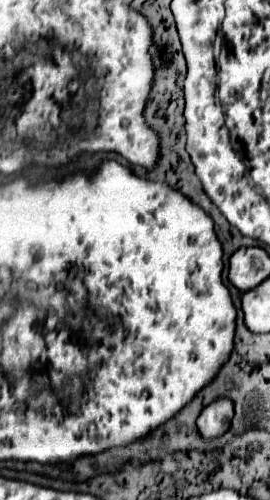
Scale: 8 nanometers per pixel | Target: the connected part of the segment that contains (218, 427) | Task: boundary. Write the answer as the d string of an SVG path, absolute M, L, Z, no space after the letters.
M217 398L203 408L201 416L197 418L197 428L205 438L217 438L227 432L233 414L233 400Z

